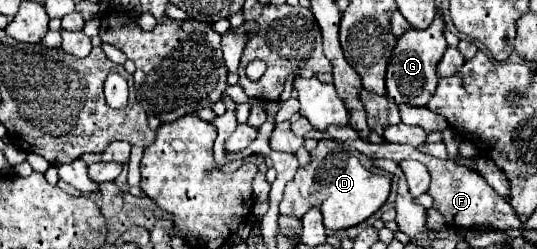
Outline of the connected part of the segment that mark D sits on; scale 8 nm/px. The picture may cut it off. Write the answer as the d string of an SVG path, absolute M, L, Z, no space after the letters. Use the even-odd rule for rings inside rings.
M323 138L323 140L319 140L317 148L311 152L311 162L305 168L299 168L295 178L285 186L285 194L283 194L283 200L279 204L279 210L281 210L281 214L301 218L303 212L307 212L307 208L319 206L321 214L323 214L325 228L327 230L341 230L341 228L355 226L355 224L367 220L371 214L375 214L385 204L389 190L391 190L391 178L389 176L373 174L371 170L361 166L357 156L353 156L349 150L337 150L335 140Z

